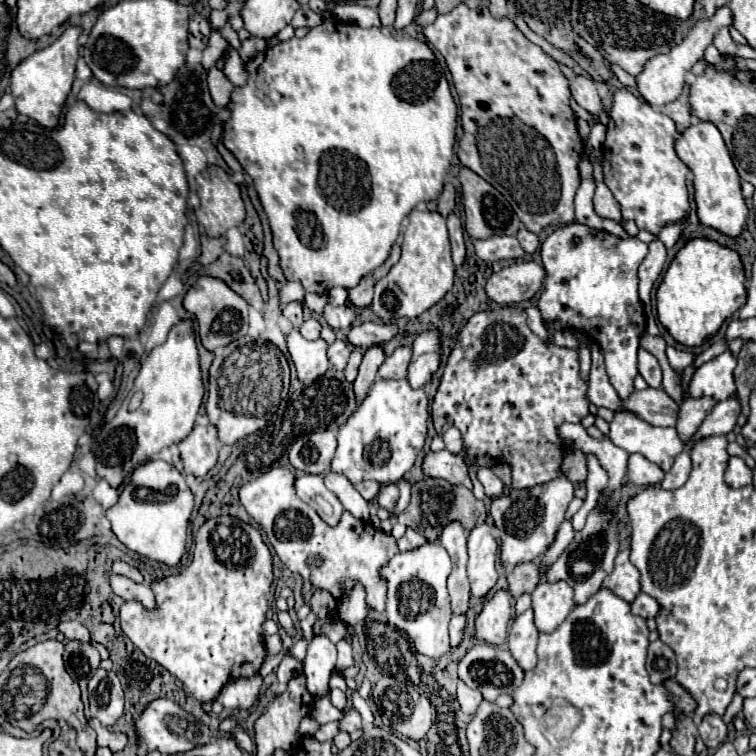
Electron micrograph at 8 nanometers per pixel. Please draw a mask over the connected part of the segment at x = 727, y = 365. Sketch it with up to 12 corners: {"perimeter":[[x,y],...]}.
{"perimeter":[[724,352],[702,364],[690,396],[726,400],[736,392],[736,358]]}

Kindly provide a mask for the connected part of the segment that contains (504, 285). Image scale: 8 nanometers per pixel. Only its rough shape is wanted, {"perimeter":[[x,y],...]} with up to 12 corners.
{"perimeter":[[540,262],[494,272],[486,294],[498,304],[532,300],[546,278]]}

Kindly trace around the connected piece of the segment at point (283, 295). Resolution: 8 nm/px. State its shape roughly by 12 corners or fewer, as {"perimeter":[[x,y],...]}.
{"perimeter":[[286,280],[280,290],[282,306],[302,302],[304,288],[300,282]]}

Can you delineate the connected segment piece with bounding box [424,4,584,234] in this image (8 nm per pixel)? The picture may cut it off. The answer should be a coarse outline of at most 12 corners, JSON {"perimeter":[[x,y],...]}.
{"perimeter":[[460,4],[424,28],[460,162],[534,234],[574,222],[584,144],[558,62]]}

